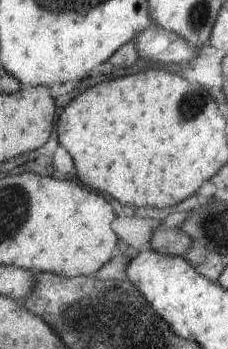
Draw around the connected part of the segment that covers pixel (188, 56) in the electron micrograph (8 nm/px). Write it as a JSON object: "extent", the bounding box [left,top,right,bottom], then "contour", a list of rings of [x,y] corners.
{"extent":[133,25,199,64],"contour":[[[154,25],[136,34],[133,41],[138,58],[145,64],[190,62],[199,55],[192,46],[186,46],[186,42],[176,34]]]}

